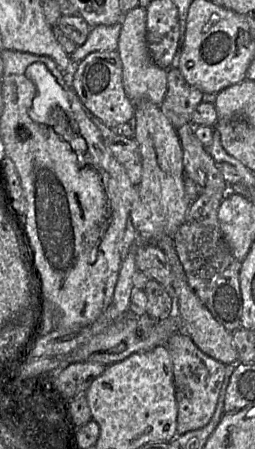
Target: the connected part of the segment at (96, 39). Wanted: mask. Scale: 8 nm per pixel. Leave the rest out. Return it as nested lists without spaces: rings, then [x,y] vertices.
[[[121,22],[114,25],[99,25],[91,28],[86,42],[69,55],[70,60],[79,63],[93,52],[116,51],[121,30]]]

